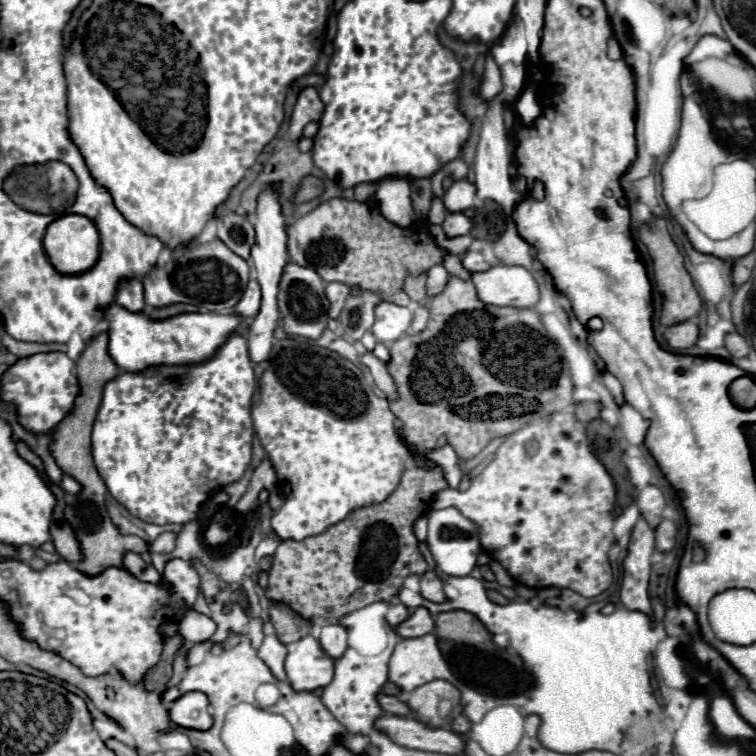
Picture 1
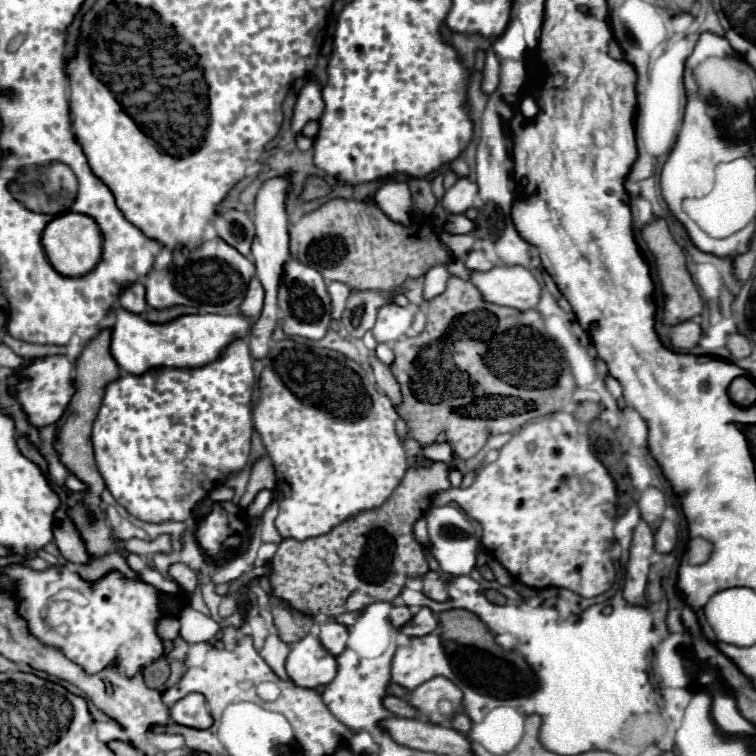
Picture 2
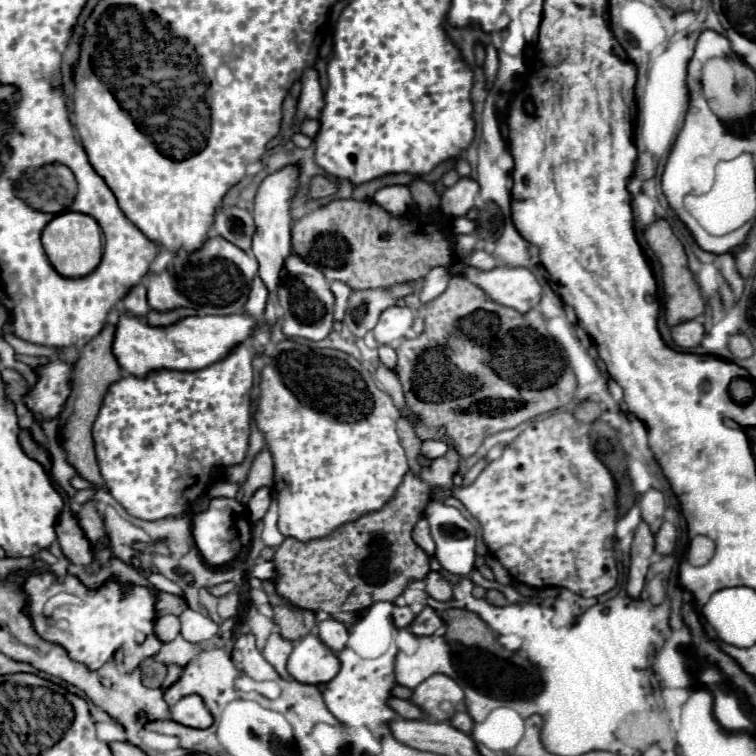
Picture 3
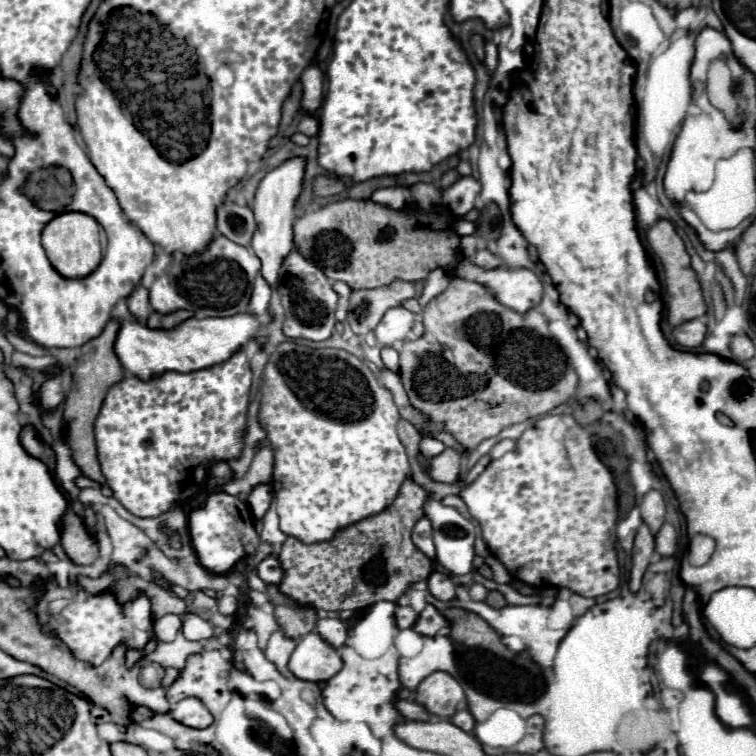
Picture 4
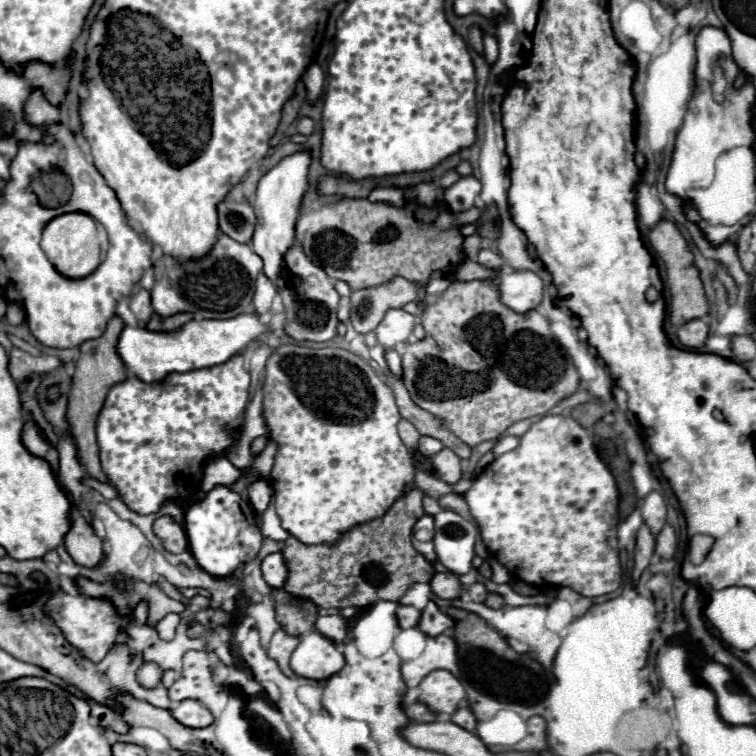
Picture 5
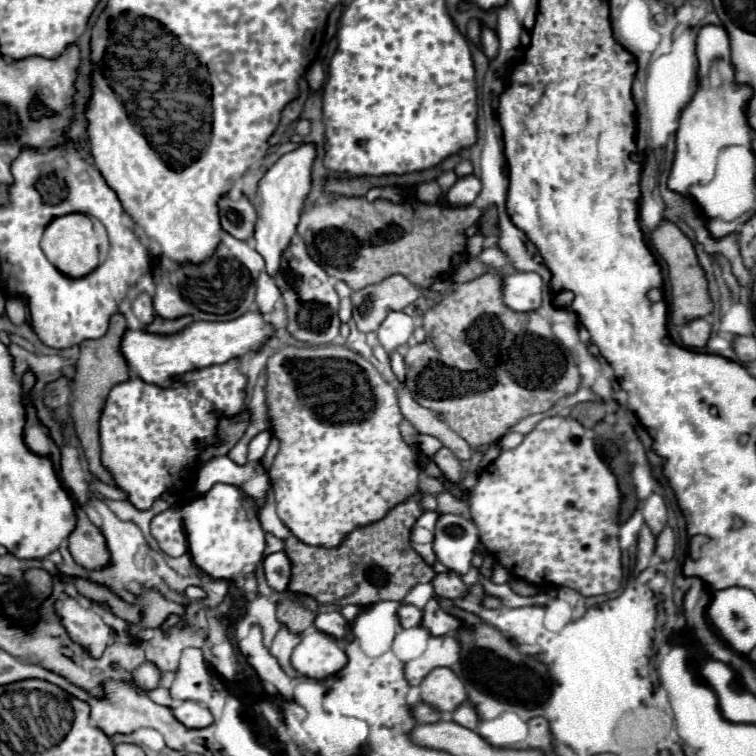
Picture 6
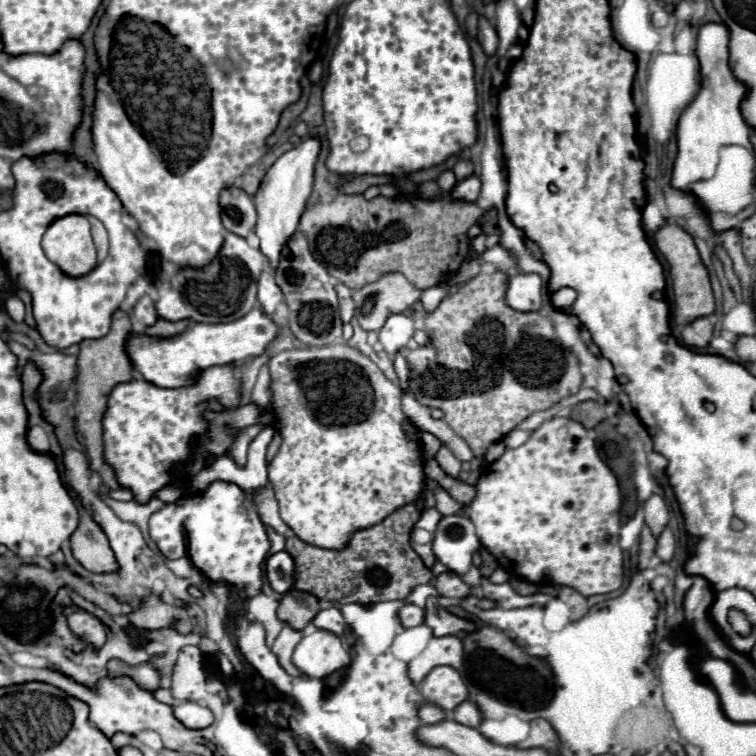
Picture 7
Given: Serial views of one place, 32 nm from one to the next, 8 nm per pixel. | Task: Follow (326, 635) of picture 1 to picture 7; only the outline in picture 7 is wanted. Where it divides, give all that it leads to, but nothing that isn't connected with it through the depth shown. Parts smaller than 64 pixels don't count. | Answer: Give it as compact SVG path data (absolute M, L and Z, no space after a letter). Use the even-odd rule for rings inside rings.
M332 606L332 608L326 608L326 610L320 610L316 616L314 616L314 626L322 628L322 630L328 630L328 632L334 632L334 634L342 634L344 628L346 628L346 622L344 622L344 616L342 612Z

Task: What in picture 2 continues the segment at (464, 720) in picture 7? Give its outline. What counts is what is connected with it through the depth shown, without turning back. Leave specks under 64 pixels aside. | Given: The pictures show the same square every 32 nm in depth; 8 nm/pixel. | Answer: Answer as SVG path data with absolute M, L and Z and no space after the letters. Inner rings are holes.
M460 712L460 714L456 714L452 718L452 728L458 730L458 732L462 732L462 734L468 734L470 728L472 728L472 720L464 712Z

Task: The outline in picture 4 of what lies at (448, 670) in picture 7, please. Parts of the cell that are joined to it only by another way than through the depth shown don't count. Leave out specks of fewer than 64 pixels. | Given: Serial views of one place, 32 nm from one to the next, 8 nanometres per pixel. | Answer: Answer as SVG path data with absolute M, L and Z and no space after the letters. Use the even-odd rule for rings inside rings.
M432 672L418 686L416 702L432 712L432 716L452 716L462 700L464 690L448 672Z

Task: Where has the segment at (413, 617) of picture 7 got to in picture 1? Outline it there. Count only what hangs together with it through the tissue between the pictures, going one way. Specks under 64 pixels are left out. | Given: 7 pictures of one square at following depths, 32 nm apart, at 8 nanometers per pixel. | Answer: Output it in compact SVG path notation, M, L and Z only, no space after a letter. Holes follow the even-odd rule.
M398 604L398 606L390 606L390 610L388 610L388 614L386 614L386 620L390 622L390 626L398 626L398 624L402 624L408 616L410 616L410 610L408 610L404 604Z

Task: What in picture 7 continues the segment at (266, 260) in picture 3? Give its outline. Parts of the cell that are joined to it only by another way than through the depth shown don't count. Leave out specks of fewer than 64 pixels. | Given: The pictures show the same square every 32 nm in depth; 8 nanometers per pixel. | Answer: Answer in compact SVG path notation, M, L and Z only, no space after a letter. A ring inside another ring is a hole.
M314 136L304 138L296 148L284 152L272 168L266 172L258 192L256 192L256 234L260 236L260 250L270 258L270 264L276 266L280 258L280 250L284 248L288 236L292 236L298 228L300 216L304 212L306 200L312 192L314 184L314 164L320 154L320 140Z

